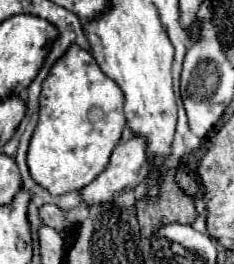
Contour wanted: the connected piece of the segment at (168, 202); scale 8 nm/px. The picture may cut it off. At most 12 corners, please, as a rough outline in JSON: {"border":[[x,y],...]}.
{"border":[[175,170],[163,174],[157,200],[135,204],[143,236],[165,224],[193,224],[193,198],[175,182]]}

